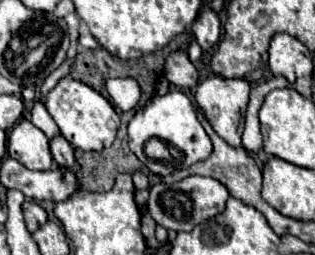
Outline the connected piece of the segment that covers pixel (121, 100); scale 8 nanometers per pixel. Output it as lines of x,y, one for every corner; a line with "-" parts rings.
115,78
115,80
107,80
107,90
111,94
111,98
115,100
115,104
127,112
131,110
139,96
141,96
141,90
137,86
137,82
133,78

